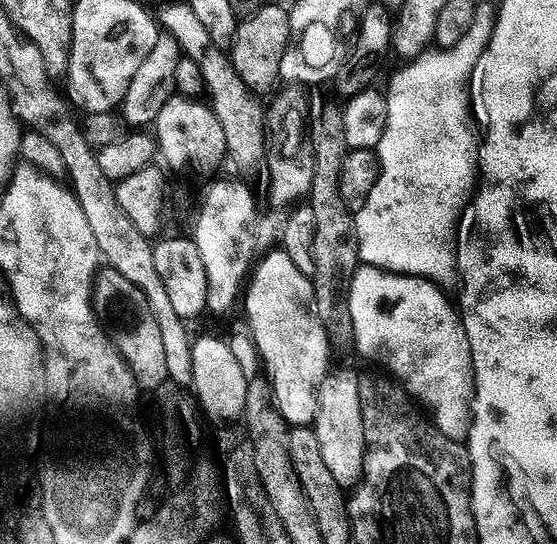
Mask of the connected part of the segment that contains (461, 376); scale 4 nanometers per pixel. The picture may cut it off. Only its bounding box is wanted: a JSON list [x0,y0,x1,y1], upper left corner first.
[349,267,474,441]

